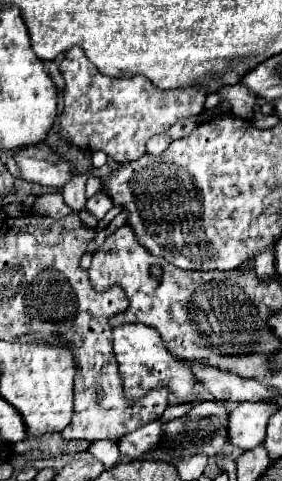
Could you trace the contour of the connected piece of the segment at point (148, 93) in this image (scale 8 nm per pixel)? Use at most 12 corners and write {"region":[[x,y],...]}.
{"region":[[65,53],[61,135],[115,161],[199,115],[201,87],[161,91]]}

